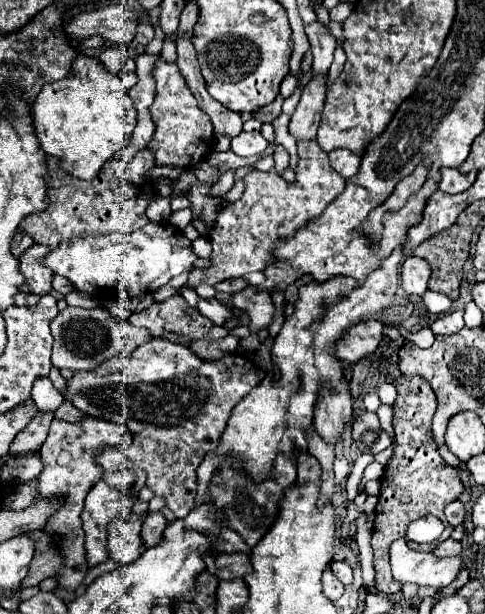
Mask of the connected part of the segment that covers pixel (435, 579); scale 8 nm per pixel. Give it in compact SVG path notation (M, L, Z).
M398 539L390 547L390 565L394 579L400 583L418 583L442 589L458 577L462 567L466 567L466 561L460 555L438 559L432 553L418 553L408 549L404 539Z

